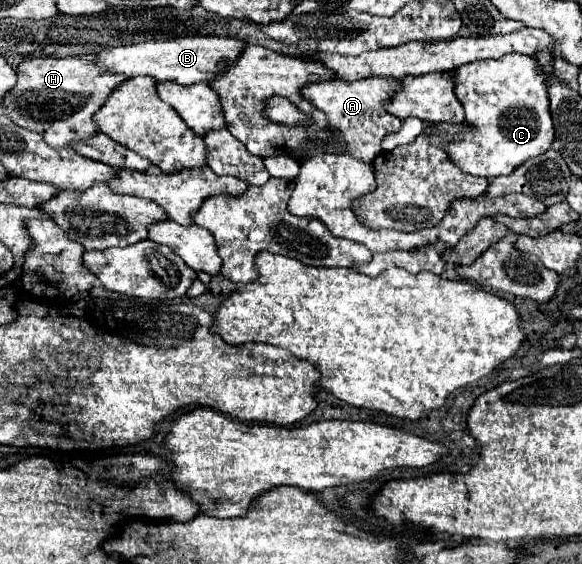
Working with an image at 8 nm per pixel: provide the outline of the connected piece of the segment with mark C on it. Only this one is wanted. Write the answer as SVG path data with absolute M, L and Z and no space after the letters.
M509 54L499 60L477 60L455 68L451 76L455 94L465 108L465 118L477 130L457 138L455 144L445 144L432 123L425 123L423 132L433 144L441 144L463 172L485 178L505 176L527 158L549 150L555 132L549 114L545 76L537 72L533 58Z

